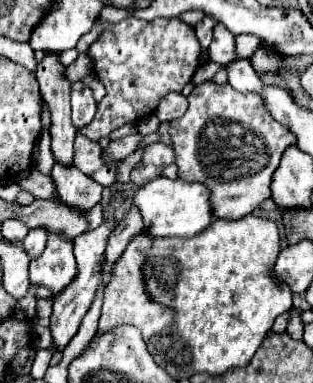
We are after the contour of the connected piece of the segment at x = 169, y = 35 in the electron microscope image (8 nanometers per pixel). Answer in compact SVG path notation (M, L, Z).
M129 17L117 25L105 25L101 37L91 43L87 57L93 61L93 71L105 85L107 95L97 103L95 119L79 129L81 135L99 143L111 131L125 123L149 117L159 99L169 91L181 91L193 77L199 61L199 41L191 25L181 19L171 21L141 21Z

